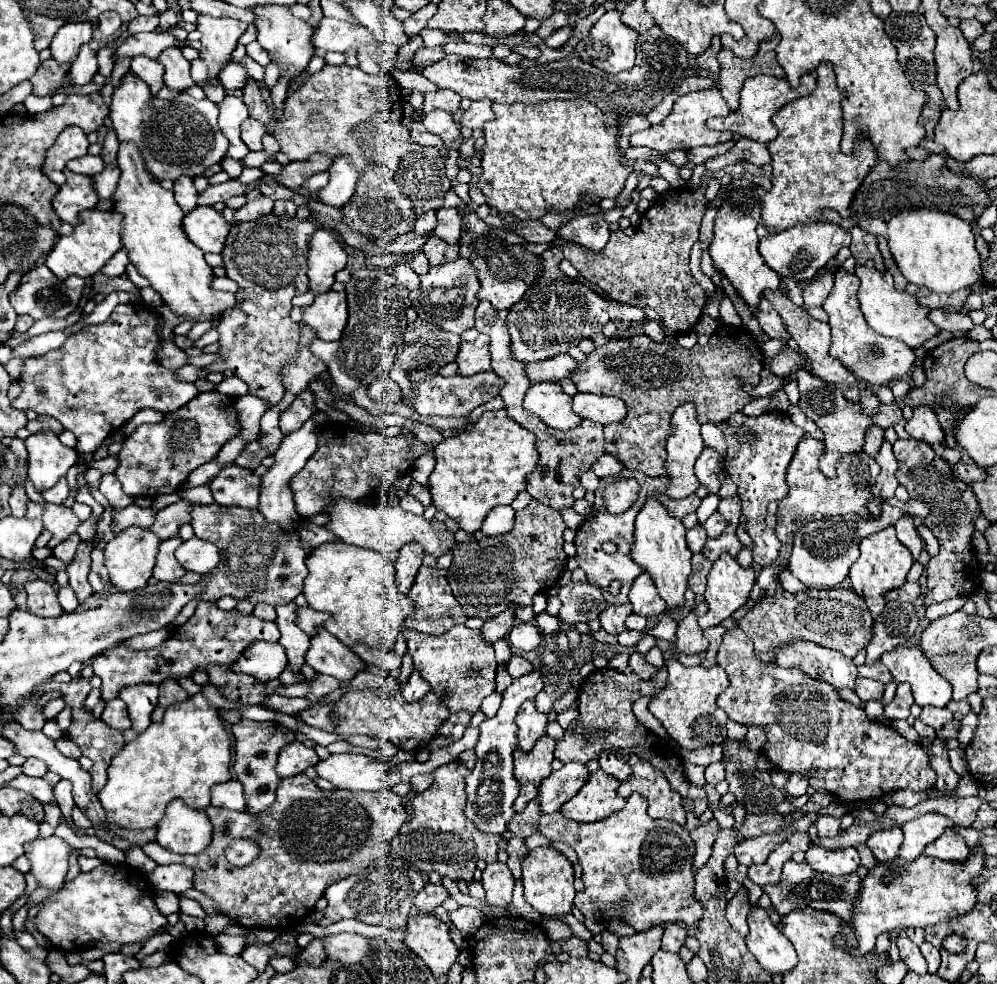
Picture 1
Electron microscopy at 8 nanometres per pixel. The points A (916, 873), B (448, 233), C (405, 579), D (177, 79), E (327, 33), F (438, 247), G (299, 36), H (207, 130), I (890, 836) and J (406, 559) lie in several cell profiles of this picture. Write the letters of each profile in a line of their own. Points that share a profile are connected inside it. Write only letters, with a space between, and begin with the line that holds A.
A
B
C J
D
E
F
G
H
I

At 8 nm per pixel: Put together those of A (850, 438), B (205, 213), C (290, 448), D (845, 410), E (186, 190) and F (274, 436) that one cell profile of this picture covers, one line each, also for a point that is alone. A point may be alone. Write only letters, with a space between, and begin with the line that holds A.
A D
B
C
E
F

